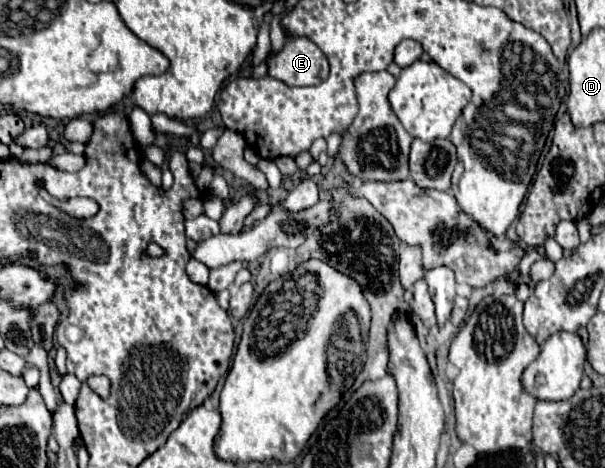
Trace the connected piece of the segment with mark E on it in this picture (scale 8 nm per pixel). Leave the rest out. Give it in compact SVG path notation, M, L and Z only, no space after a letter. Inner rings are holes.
M286 35L286 45L278 55L268 55L268 75L284 81L286 85L318 85L328 77L326 55L306 37Z

